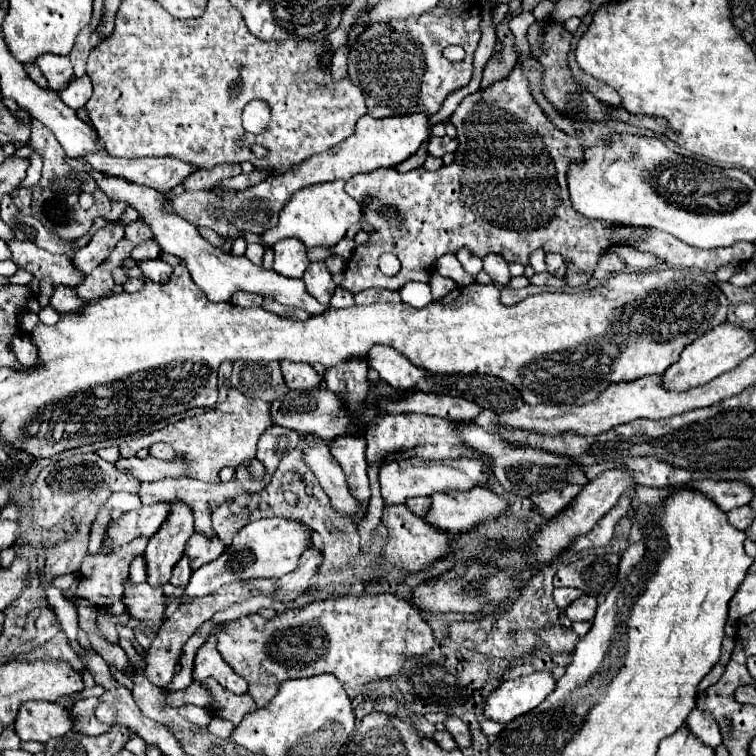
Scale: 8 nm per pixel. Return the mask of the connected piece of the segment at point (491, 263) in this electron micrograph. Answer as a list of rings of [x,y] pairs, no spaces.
[[[488,255],[482,259],[484,261],[484,271],[492,277],[492,281],[498,281],[502,285],[510,283],[510,271],[508,271],[508,263],[504,261],[504,257],[498,255]]]

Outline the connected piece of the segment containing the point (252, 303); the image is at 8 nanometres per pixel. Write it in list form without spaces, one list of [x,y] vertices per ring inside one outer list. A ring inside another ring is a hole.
[[[238,291],[238,293],[234,293],[234,297],[232,297],[232,303],[234,305],[238,305],[238,307],[258,307],[258,305],[262,305],[262,295],[258,295],[258,293],[246,293],[246,291]]]

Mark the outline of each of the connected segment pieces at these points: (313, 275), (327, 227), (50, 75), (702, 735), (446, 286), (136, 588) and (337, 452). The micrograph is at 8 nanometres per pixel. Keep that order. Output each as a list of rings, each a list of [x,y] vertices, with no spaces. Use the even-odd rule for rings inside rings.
[[[324,261],[310,263],[302,279],[304,279],[304,283],[306,283],[306,291],[308,291],[312,297],[316,297],[316,299],[318,299],[320,303],[324,303],[324,305],[330,303],[330,297],[332,297],[336,285],[334,285],[332,275],[328,273]]]
[[[332,181],[326,185],[310,185],[300,193],[294,193],[288,205],[280,213],[278,227],[262,234],[262,241],[272,247],[276,241],[286,237],[300,239],[306,247],[332,247],[336,245],[348,231],[350,225],[360,221],[358,203],[344,191],[344,181]]]
[[[44,53],[44,57],[38,57],[34,63],[40,67],[44,77],[48,79],[50,89],[54,89],[54,91],[64,89],[68,85],[68,81],[72,79],[72,63],[70,63],[68,55],[56,57],[52,53]]]
[[[692,709],[688,717],[688,729],[710,747],[718,747],[722,743],[718,721],[710,713],[702,713],[702,709]]]
[[[434,273],[432,279],[430,279],[430,287],[432,287],[432,297],[434,297],[434,299],[442,299],[442,297],[448,295],[452,289],[456,289],[456,283],[454,283],[452,279],[446,279],[446,277]]]
[[[128,579],[122,601],[130,609],[132,619],[136,619],[144,627],[148,627],[148,633],[158,633],[162,629],[162,625],[166,621],[166,617],[164,617],[166,603],[164,603],[164,591],[160,587],[152,589],[146,583],[134,585]]]
[[[344,435],[330,443],[330,451],[340,463],[348,489],[356,501],[360,501],[360,513],[366,511],[370,501],[370,487],[368,487],[368,475],[366,475],[366,443],[364,435]]]

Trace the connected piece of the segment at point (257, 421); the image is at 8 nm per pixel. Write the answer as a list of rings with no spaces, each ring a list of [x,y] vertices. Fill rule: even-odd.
[[[230,389],[226,401],[216,405],[214,409],[182,417],[176,423],[170,423],[168,427],[150,433],[146,437],[146,447],[160,441],[170,443],[180,457],[188,459],[190,479],[198,479],[204,483],[220,483],[220,471],[224,467],[238,469],[240,465],[246,465],[246,461],[252,461],[256,457],[256,443],[262,437],[262,433],[272,425],[268,401],[250,399],[242,395],[238,389]]]

